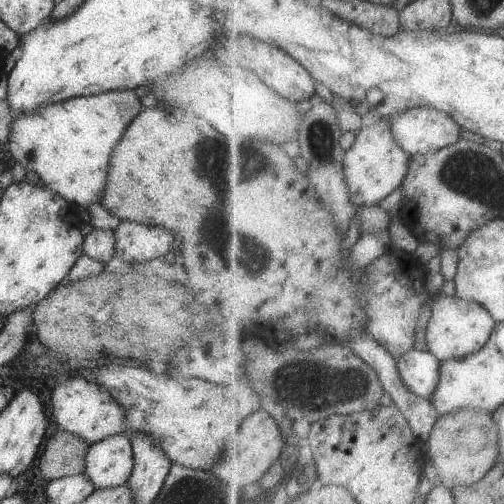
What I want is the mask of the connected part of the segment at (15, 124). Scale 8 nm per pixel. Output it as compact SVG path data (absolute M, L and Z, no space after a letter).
M108 91L92 96L70 98L64 102L56 102L44 108L36 108L32 114L13 116L8 134L8 148L16 162L27 172L35 172L46 189L60 195L73 207L88 208L96 202L100 203L106 182L108 182L108 166L112 152L125 128L142 112L143 106L134 91Z

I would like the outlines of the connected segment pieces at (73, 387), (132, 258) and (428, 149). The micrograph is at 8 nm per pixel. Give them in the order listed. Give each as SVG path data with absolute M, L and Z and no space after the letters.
M76 376L70 380L64 380L64 384L56 386L50 396L50 412L59 430L70 432L80 436L82 440L91 445L104 440L109 436L127 434L127 413L116 398L96 382L88 380L86 376Z
M121 221L113 230L118 257L126 262L148 262L168 254L174 235L160 226Z
M412 108L391 120L396 140L411 156L438 152L463 139L463 126L439 108Z

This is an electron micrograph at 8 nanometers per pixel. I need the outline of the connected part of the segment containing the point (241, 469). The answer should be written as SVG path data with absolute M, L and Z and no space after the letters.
M262 409L252 414L243 424L240 438L234 433L226 438L226 448L222 452L222 458L216 466L212 466L212 474L222 480L226 486L248 486L248 484L260 483L270 472L270 469L282 460L282 452L286 448L282 428L274 420L274 416Z

